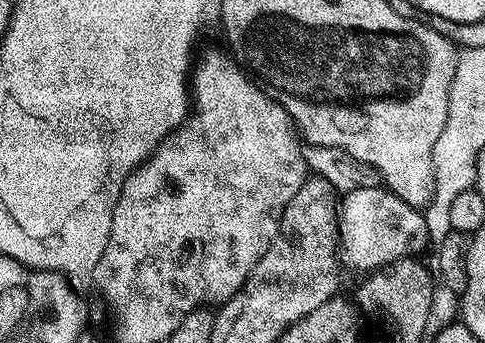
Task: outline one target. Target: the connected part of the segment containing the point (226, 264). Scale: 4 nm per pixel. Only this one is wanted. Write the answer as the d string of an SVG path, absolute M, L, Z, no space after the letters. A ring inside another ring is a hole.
M209 54L198 66L196 63L191 80L191 115L173 133L167 135L159 143L156 150L149 155L147 161L142 162L137 170L130 174L129 179L121 189L121 195L117 197L107 248L103 252L99 264L91 272L91 279L96 283L100 283L100 286L105 286L105 290L109 290L109 294L125 294L125 286L129 286L129 278L133 278L133 270L137 270L137 262L141 262L141 258L145 258L145 254L169 254L169 258L179 258L190 241L194 244L205 245L208 257L203 260L205 265L203 272L212 294L218 300L226 300L232 297L244 285L249 275L254 273L256 262L271 249L274 245L273 241L278 241L281 214L284 212L285 206L296 196L301 186L307 181L307 158L303 150L301 154L302 143L290 123L288 112L279 103L272 102L270 98L266 97L232 57L222 54Z

